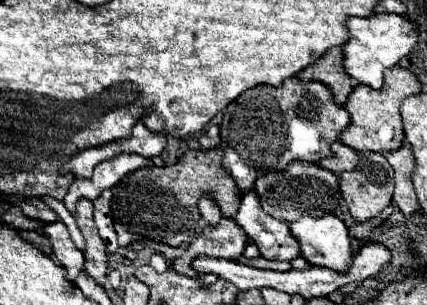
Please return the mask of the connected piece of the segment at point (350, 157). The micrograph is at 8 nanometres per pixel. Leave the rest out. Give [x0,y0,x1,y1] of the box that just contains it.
[319,143,359,175]

